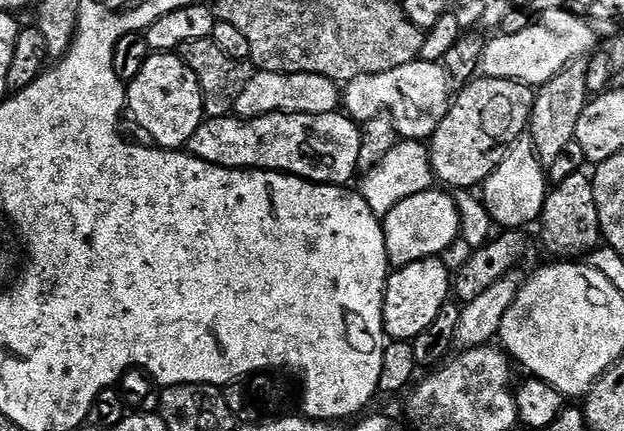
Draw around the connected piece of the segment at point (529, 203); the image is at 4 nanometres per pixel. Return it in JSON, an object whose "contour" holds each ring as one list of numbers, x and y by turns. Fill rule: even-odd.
{"contour":[[523,135,505,149,503,162,485,183,480,185,479,196,494,225,501,230,525,230,528,224,536,225,541,218,547,195,547,168,539,162,533,140]]}

